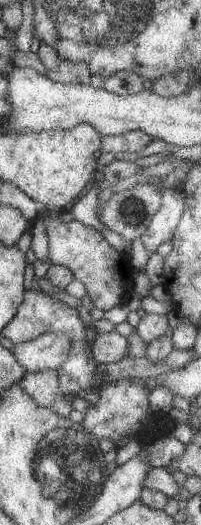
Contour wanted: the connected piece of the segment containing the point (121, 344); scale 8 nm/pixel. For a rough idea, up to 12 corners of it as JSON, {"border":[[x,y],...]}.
{"border":[[98,334],[90,349],[98,365],[130,355],[128,337]]}

